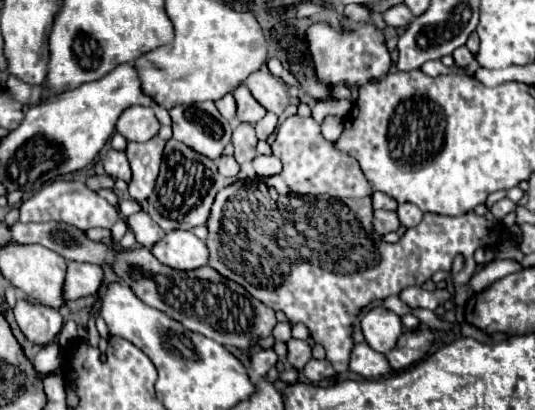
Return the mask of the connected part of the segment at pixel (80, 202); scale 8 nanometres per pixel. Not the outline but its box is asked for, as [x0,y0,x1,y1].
[19,180,117,230]

